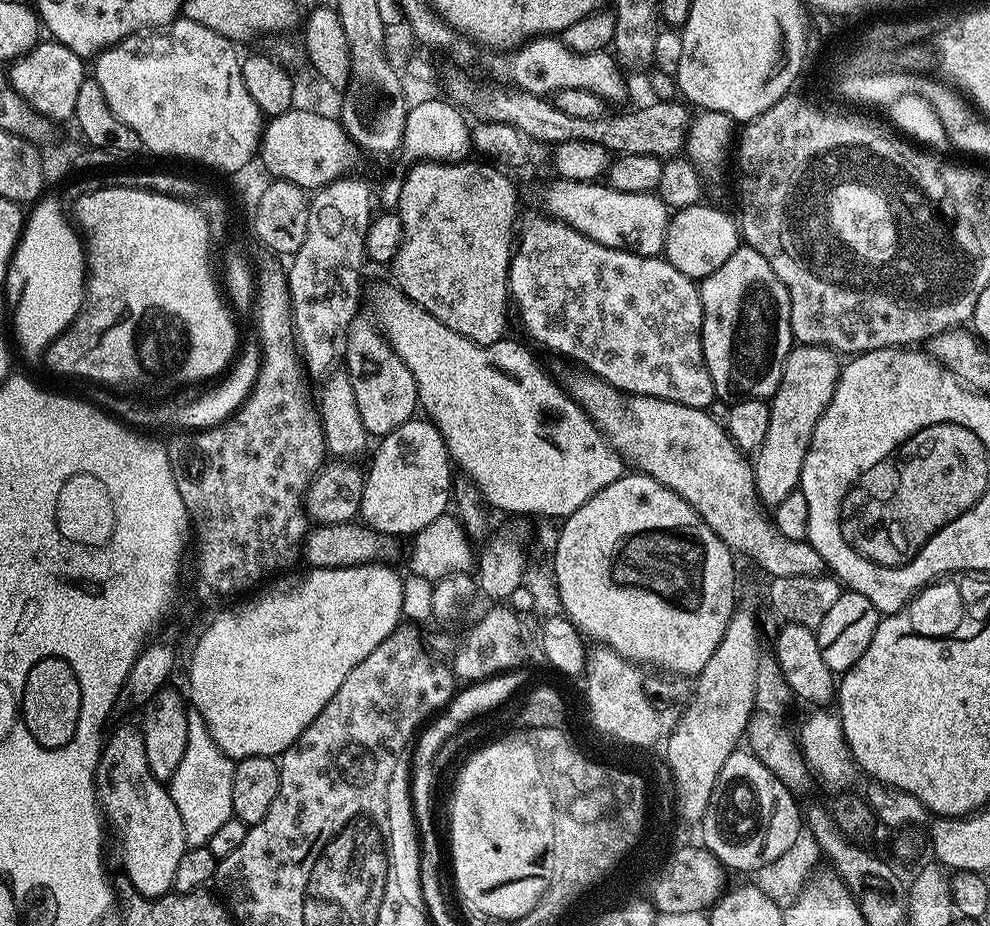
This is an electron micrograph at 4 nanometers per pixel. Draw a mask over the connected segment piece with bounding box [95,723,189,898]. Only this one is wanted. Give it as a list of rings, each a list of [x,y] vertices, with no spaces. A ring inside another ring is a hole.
[[[135,723],[124,724],[107,733],[95,770],[96,799],[103,815],[107,819],[109,816],[113,826],[120,828],[123,875],[146,897],[169,895],[173,891],[178,858],[189,849],[186,830],[182,830],[182,814],[178,814],[178,806],[174,806],[171,791],[150,774],[146,742]]]

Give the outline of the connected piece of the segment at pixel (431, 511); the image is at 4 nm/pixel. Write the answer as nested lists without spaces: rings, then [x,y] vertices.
[[[407,420],[377,444],[361,491],[359,515],[367,527],[378,533],[399,534],[403,528],[429,526],[449,511],[454,470],[442,434],[431,420]]]

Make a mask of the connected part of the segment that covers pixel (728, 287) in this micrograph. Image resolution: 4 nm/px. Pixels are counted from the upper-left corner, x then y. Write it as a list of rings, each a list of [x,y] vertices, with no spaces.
[[[741,246],[714,270],[705,280],[699,281],[702,302],[702,326],[700,341],[704,351],[704,365],[714,382],[714,390],[722,401],[767,401],[782,382],[782,370],[789,352],[794,347],[790,322],[790,294],[786,286],[774,274],[770,262],[758,254],[758,250]]]

